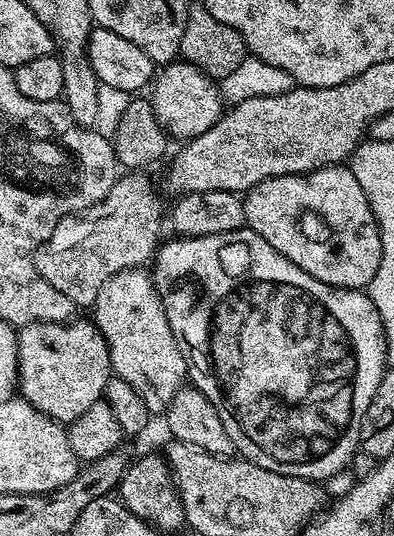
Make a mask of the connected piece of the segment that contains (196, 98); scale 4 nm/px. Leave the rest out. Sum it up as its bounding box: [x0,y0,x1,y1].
[151,59,223,138]

